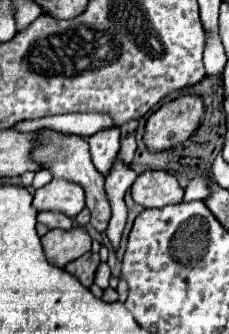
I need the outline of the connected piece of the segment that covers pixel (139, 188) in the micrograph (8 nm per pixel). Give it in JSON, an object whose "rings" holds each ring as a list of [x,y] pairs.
{"rings":[[[144,172],[132,186],[132,198],[136,204],[144,208],[162,208],[168,204],[180,204],[184,196],[184,188],[178,180],[164,172]]]}

